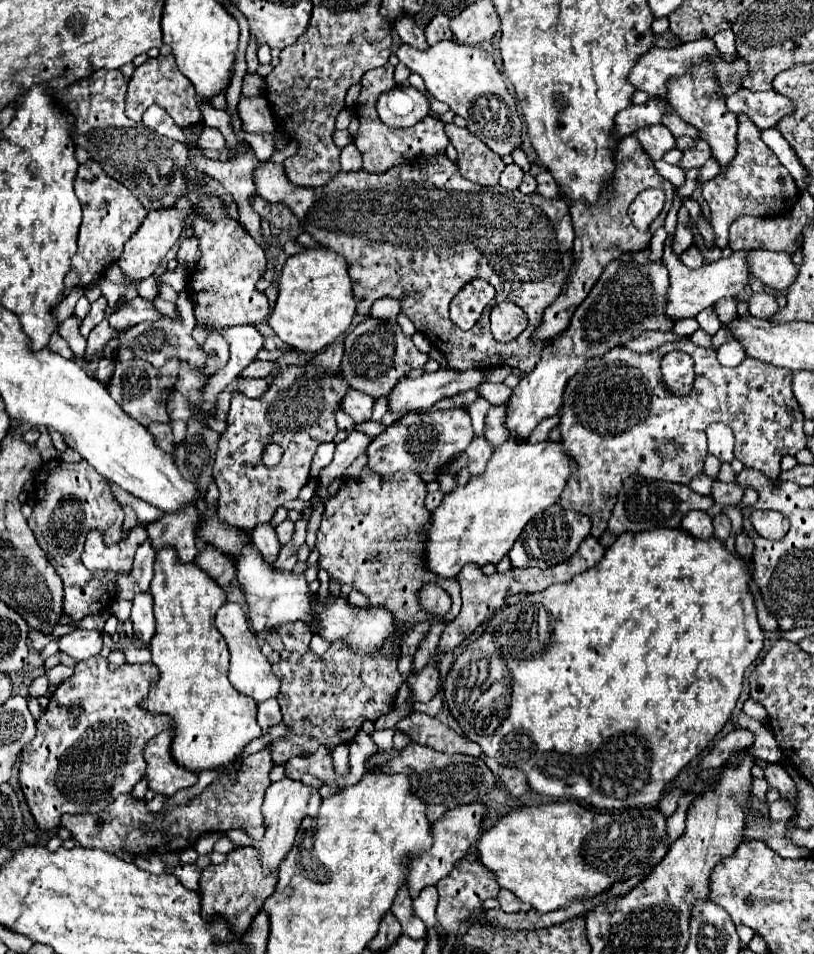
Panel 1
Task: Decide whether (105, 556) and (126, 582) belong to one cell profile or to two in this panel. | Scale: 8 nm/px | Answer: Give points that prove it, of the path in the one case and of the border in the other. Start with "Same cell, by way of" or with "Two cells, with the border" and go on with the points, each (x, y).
Two cells, with the border (116, 574), (119, 574), (120, 572), (131, 572), (137, 547), (141, 545), (141, 543), (143, 543), (143, 541), (145, 541), (146, 538), (148, 538)

